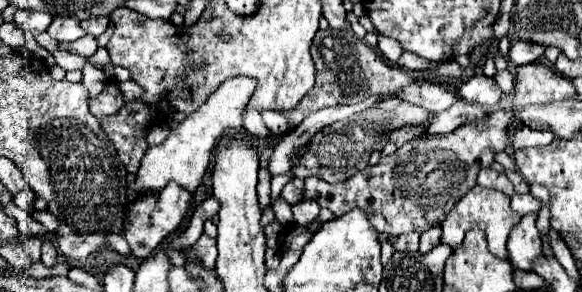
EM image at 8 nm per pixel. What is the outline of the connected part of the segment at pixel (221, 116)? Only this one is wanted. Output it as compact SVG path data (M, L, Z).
M236 76L236 78L224 80L218 86L218 90L212 92L208 100L198 110L194 110L176 130L172 130L162 144L146 150L138 168L138 178L134 184L128 186L128 202L136 198L136 194L142 194L148 190L160 190L168 182L176 182L186 190L194 192L200 186L202 176L210 164L214 142L220 138L222 132L230 128L236 130L242 126L240 114L248 106L254 90L256 90L256 80L250 76Z

